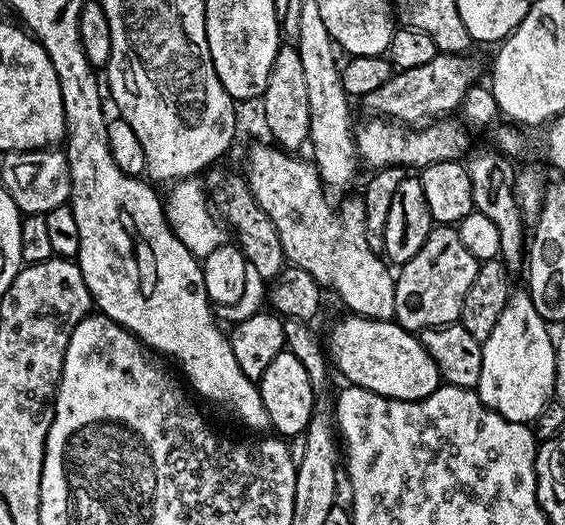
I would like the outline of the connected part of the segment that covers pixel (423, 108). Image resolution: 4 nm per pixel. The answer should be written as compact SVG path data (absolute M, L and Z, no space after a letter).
M470 52L441 53L432 56L420 68L408 68L391 73L390 78L376 92L368 92L364 106L374 116L389 118L403 124L426 124L431 120L450 116L461 107L466 93L479 81L482 66Z

